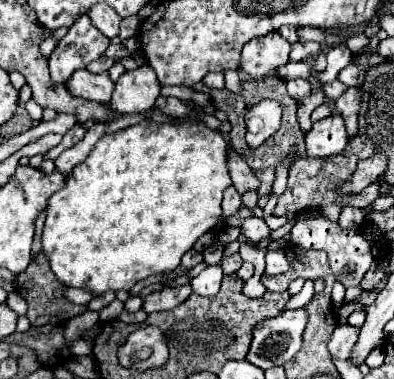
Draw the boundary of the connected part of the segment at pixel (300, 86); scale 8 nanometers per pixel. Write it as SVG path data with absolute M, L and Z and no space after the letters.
M292 79L292 81L286 81L286 87L288 87L290 97L294 97L296 101L302 101L304 97L308 97L308 95L312 93L312 85L310 85L306 79Z

